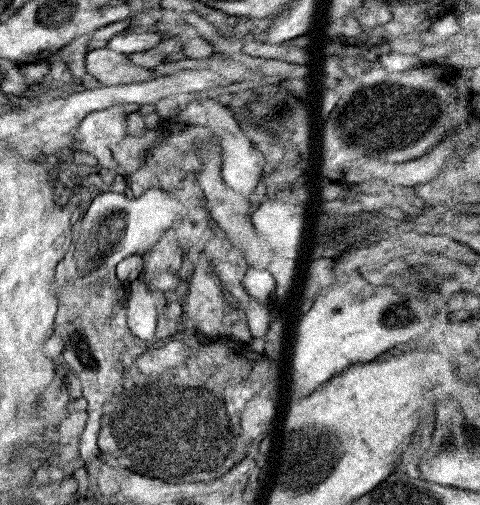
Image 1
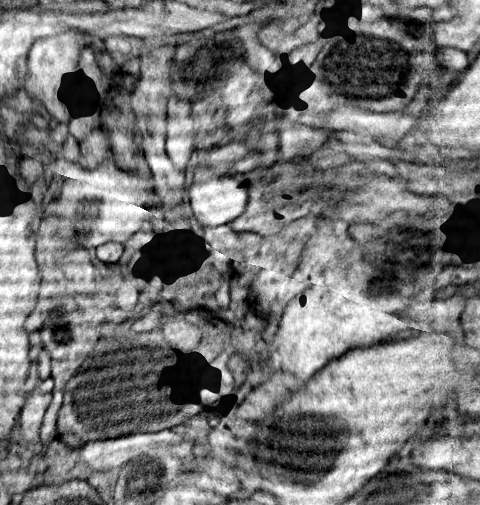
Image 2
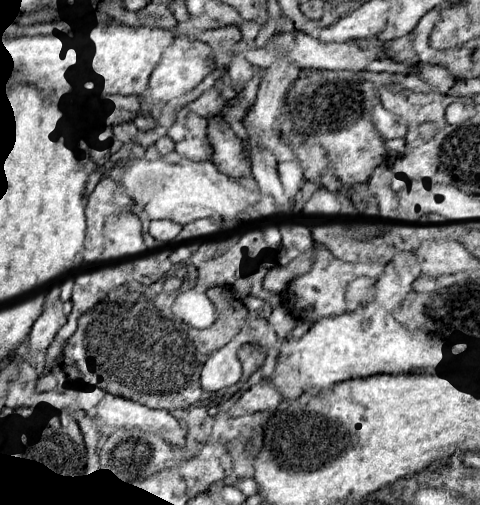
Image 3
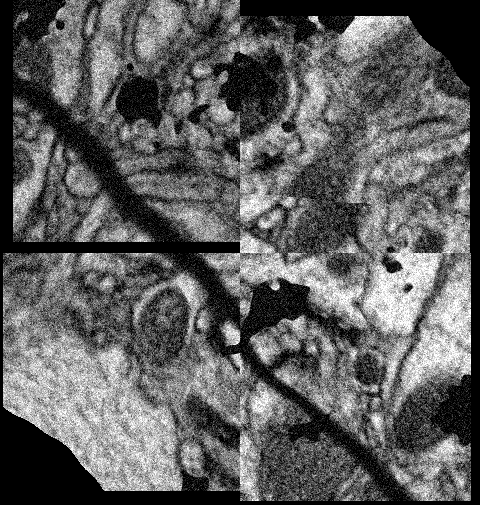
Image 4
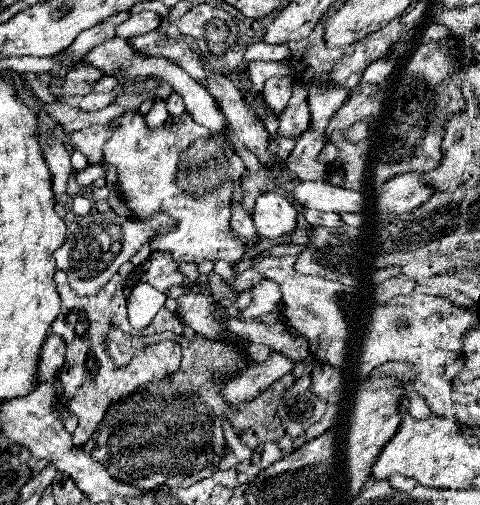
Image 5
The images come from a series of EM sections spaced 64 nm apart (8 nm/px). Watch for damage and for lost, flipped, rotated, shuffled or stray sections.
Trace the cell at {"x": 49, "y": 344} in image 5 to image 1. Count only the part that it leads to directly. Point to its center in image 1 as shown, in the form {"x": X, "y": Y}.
{"x": 54, "y": 348}

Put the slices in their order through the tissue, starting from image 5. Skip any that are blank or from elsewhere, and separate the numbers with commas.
5, 4, 1, 2, 3

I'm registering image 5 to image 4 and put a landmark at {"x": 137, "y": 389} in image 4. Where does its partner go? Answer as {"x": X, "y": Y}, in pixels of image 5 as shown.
{"x": 53, "y": 267}

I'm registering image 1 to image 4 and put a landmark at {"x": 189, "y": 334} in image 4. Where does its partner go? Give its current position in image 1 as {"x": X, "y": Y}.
{"x": 108, "y": 266}

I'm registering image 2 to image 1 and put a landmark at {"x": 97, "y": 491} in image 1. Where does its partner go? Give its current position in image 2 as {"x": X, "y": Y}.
{"x": 53, "y": 472}

